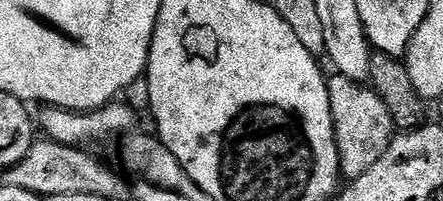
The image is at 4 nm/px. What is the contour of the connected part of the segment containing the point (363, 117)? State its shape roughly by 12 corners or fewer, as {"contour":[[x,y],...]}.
{"contour":[[327,84],[346,182],[383,159],[395,126],[368,84]]}

